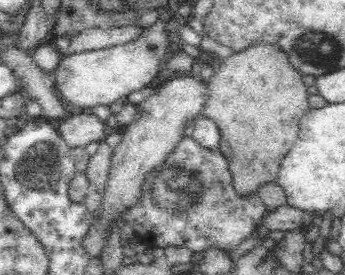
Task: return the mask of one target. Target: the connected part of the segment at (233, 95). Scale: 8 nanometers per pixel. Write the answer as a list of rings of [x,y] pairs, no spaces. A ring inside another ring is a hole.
[[[253,44],[223,59],[207,79],[209,100],[202,113],[219,128],[219,152],[226,158],[235,192],[239,196],[257,193],[263,184],[273,183],[280,164],[299,136],[301,116],[309,110],[307,91],[298,70],[291,68],[287,55],[276,44]]]

